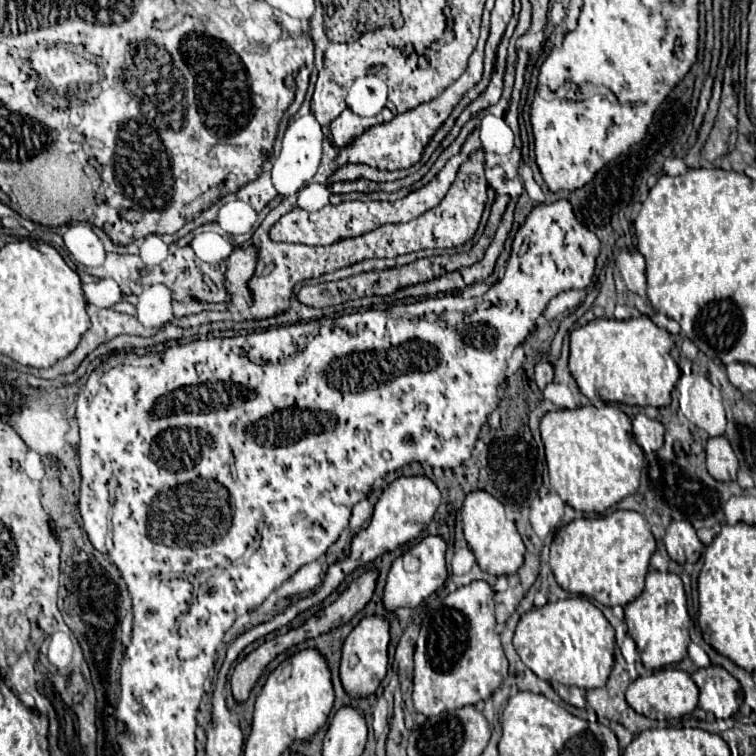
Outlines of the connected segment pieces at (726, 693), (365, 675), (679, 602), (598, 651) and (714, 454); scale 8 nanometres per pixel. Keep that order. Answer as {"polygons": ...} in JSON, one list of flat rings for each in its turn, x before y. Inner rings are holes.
{"polygons":[[[722,666,700,668,692,674,692,680,700,688,700,708,716,718,730,718,744,702,740,682]],[[370,616,364,618,346,638,344,648,342,648,342,662,340,662,340,680,344,686,344,692,350,698,364,698,376,692,376,688,380,686,382,678,386,676,386,668,388,668,388,642,390,642,390,632,388,632,388,622,378,618,378,616]],[[658,570,648,572,642,594,634,602,624,606,624,612,626,612,628,636,636,642,636,648,646,668,660,670,668,664,676,664,682,658,686,658,692,620,686,608,686,592,680,576]],[[578,596,524,614,514,634,514,648,538,678,590,690,608,682,614,664,616,636,604,614,588,598]],[[726,436,708,438,706,442,706,466,712,478,716,480,736,480,738,458,726,440]]]}

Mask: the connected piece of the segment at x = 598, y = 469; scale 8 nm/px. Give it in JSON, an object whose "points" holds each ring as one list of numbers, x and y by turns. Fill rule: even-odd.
{"points":[[606,404,602,408,584,406,548,412,542,418,540,434,550,484,574,510,600,514,638,490,644,452,634,442,630,418,618,406]]}

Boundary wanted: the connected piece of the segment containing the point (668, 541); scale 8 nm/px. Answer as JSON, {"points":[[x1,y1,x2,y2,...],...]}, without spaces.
{"points":[[686,520,670,522,670,526,666,528,664,544,668,556,678,564,686,564,686,562,694,564,704,550,704,544,698,540,694,526]]}

